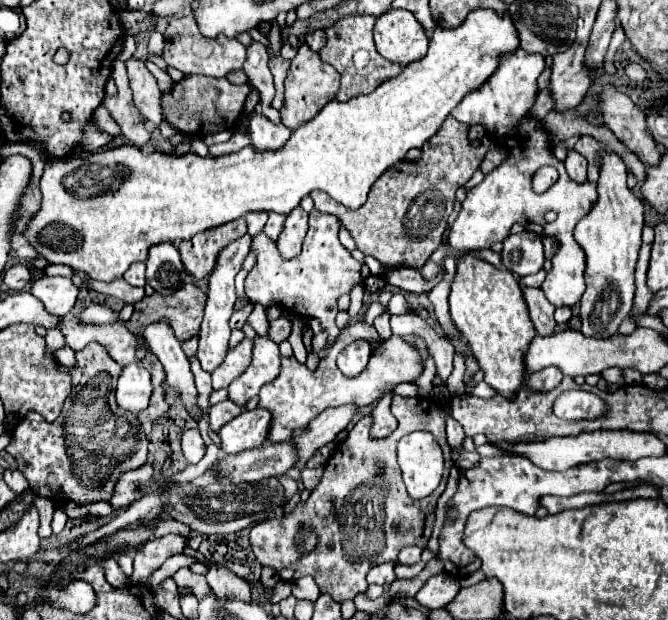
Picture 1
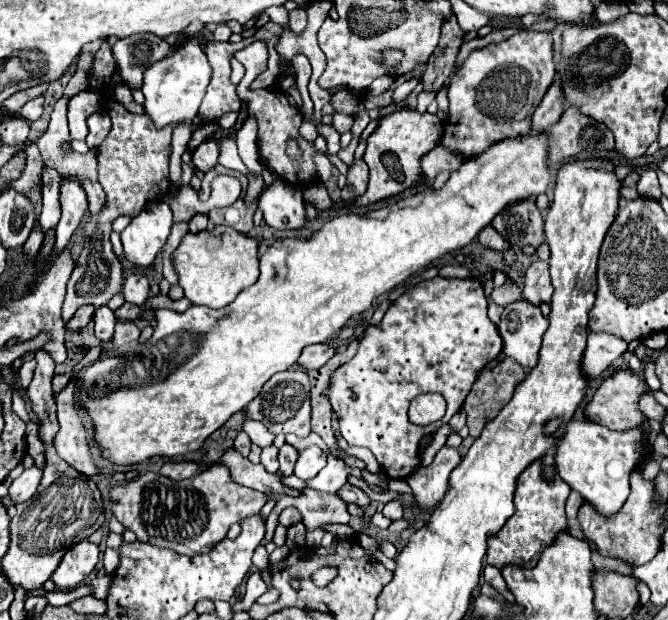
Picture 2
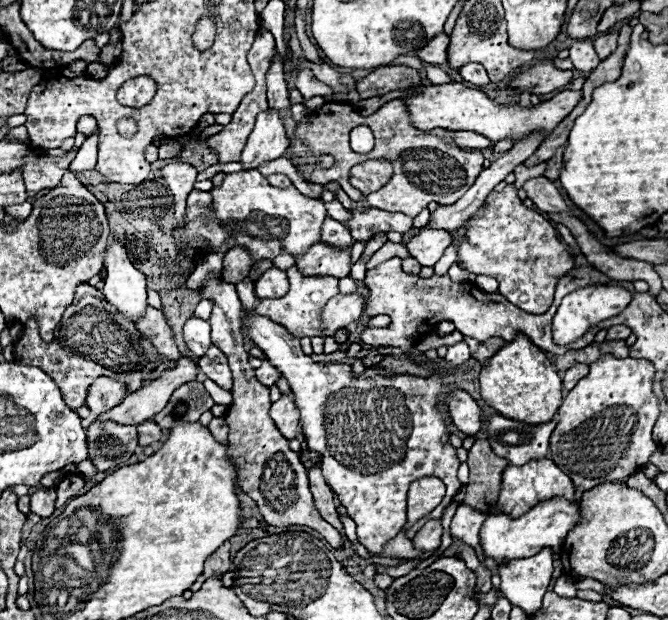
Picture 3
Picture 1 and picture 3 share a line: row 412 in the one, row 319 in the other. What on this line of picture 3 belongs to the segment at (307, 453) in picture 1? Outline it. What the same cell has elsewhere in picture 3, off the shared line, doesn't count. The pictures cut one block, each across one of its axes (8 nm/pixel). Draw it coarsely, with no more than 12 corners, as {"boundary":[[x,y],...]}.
{"boundary":[[338,294],[322,308],[322,332],[334,336],[358,320],[360,294]]}

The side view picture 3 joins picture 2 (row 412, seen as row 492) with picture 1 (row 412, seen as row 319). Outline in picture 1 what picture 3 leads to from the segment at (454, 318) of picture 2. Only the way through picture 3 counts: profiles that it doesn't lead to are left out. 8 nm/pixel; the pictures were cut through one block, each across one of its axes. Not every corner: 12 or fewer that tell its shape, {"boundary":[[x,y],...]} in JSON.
{"boundary":[[246,410],[222,430],[220,448],[238,454],[260,446],[270,412]]}

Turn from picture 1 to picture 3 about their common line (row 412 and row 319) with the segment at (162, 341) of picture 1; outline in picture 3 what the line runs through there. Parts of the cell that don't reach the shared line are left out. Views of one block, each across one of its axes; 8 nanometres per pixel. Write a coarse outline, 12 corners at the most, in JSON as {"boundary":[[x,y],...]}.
{"boundary":[[190,318],[184,340],[200,358],[210,348],[208,320]]}

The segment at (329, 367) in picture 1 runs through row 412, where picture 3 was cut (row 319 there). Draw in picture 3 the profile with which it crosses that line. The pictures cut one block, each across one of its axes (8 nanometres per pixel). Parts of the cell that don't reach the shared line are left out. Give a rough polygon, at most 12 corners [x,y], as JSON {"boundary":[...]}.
{"boundary":[[288,268],[288,294],[256,312],[296,338],[322,336],[318,314],[338,294],[334,276]]}

